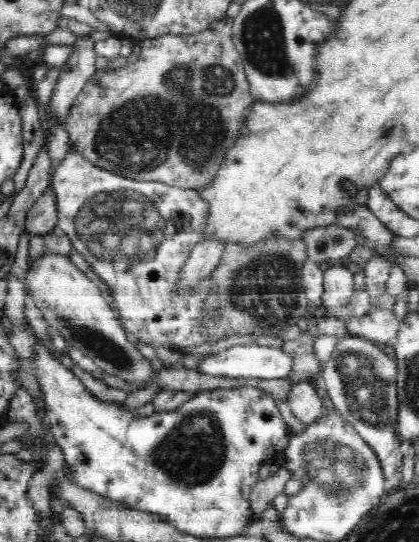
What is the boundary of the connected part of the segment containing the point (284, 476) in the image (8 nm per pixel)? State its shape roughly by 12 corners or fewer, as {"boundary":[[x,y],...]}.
{"boundary":[[286,467],[256,480],[249,494],[251,520],[258,521],[292,479]]}

